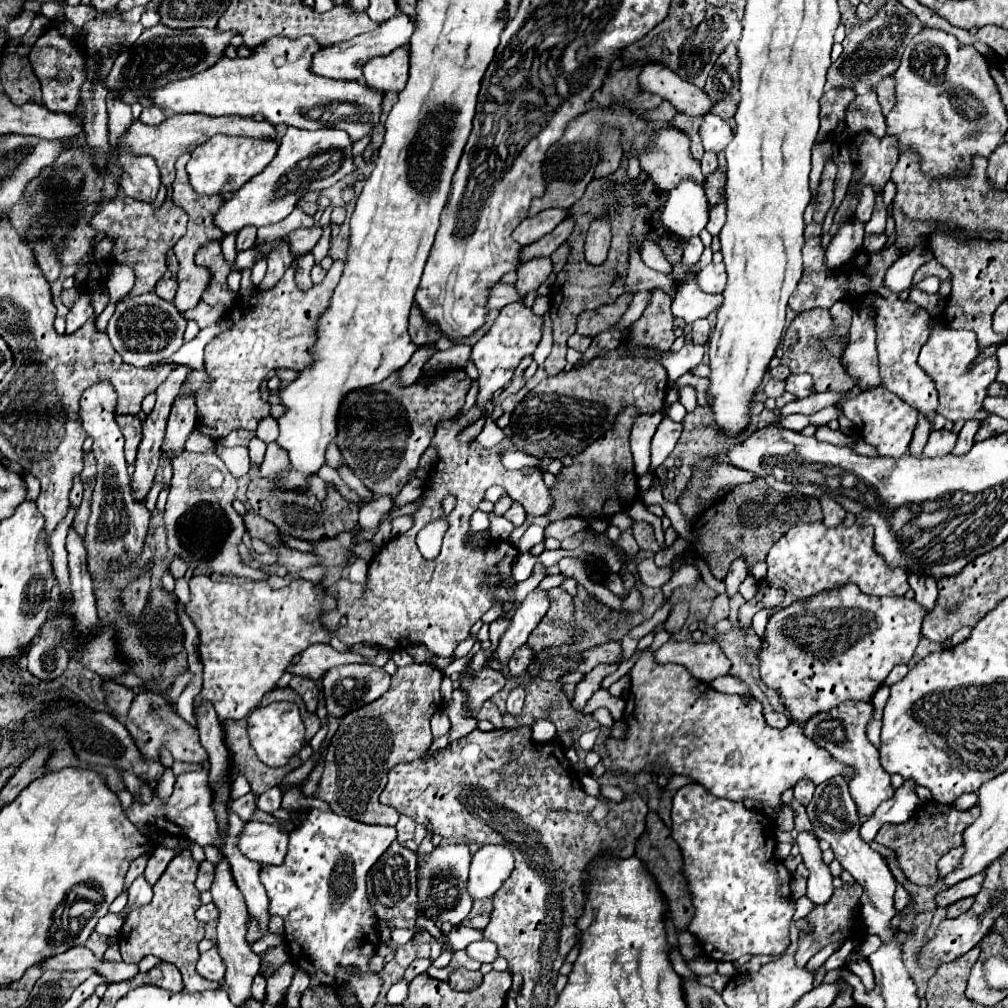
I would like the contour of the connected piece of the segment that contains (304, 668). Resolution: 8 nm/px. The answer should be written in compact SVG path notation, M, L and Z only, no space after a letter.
M311 644L301 660L297 664L291 664L287 668L287 672L293 672L293 674L299 674L299 676L309 676L313 680L317 680L323 672L327 672L329 668L337 666L337 664L349 664L349 663L366 663L373 664L373 659L365 659L360 654L353 653L351 651L338 652L333 650L331 644Z

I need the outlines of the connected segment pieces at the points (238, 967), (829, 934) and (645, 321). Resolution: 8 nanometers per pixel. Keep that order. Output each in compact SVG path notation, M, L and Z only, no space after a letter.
M221 854L221 860L215 864L215 878L211 884L213 902L219 908L219 924L217 924L217 950L225 962L227 974L225 974L225 986L229 992L229 998L233 1004L243 1004L251 996L251 982L255 974L259 974L261 958L251 950L251 944L247 942L247 908L245 900L241 898L241 892L237 890L237 884L233 882L233 874L229 870L229 862L225 854Z
M859 882L843 884L841 888L835 888L833 896L825 906L813 906L809 916L805 918L809 922L809 932L803 932L799 936L799 948L795 954L797 966L805 966L809 958L813 958L819 950L823 950L827 944L843 944L851 940L853 944L861 944L865 940L865 926L861 922L861 894L865 890L859 886Z
M653 290L651 300L643 312L643 316L631 324L631 340L627 340L629 348L651 346L655 350L667 350L675 342L673 334L673 314L671 314L671 298L663 290Z

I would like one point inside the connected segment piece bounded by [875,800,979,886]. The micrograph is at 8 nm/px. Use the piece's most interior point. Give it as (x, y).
(935, 829)

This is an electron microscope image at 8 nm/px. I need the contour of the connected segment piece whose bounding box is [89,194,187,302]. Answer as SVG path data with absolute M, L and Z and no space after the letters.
M121 194L117 198L111 198L109 202L105 202L99 208L99 212L91 218L89 224L93 230L105 232L105 236L111 238L113 250L107 260L115 260L113 264L117 264L117 266L125 264L125 266L133 268L133 272L135 272L133 290L117 300L117 302L123 302L133 296L151 292L155 288L155 284L167 270L167 252L185 234L187 214L181 208L173 206L171 200L165 200L165 204L161 208L153 208L151 204L137 202L137 200Z

